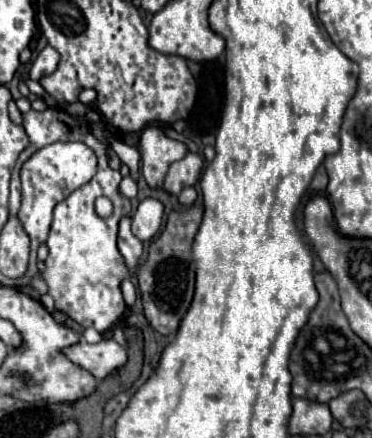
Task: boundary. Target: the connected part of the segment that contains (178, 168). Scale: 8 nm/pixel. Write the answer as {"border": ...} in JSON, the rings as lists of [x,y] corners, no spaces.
{"border":[[[187,153],[181,161],[175,161],[169,167],[169,173],[165,177],[165,191],[171,195],[179,195],[183,187],[191,187],[199,181],[203,171],[203,157],[197,153]]]}

